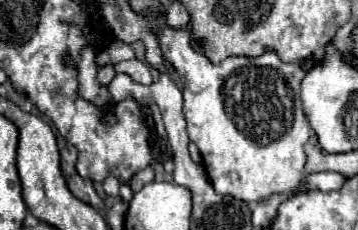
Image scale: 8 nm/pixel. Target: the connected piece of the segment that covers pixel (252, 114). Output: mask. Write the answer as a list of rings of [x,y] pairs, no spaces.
[[[169,26],[161,34],[161,48],[165,58],[175,66],[183,82],[185,120],[189,140],[197,144],[205,172],[217,194],[233,196],[243,202],[259,202],[273,192],[293,192],[303,182],[305,166],[305,142],[309,140],[309,124],[305,120],[299,96],[299,84],[305,76],[299,64],[285,64],[275,52],[265,52],[257,58],[231,56],[221,66],[211,64],[203,54],[197,54],[189,44],[189,28],[171,30]]]

